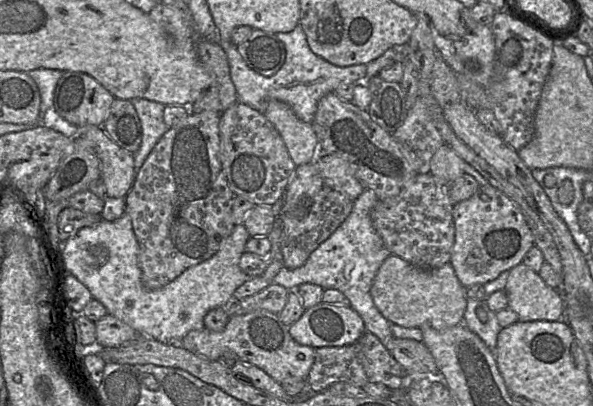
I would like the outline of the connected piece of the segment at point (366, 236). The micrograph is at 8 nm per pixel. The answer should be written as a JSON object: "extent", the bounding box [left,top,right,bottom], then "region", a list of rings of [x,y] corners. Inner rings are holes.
{"extent":[273,189,393,347],"region":[[[365,189],[354,201],[349,216],[326,241],[322,242],[310,254],[305,264],[296,269],[288,269],[283,266],[274,277],[273,283],[297,294],[299,286],[304,283],[316,284],[323,289],[339,290],[349,299],[350,307],[363,319],[366,331],[376,335],[386,347],[389,339],[393,337],[390,329],[391,323],[377,309],[370,293],[379,268],[385,259],[391,255],[372,224],[371,212],[377,201],[375,192]],[[348,263],[353,263],[353,269],[349,278],[346,279],[343,270]]]}

